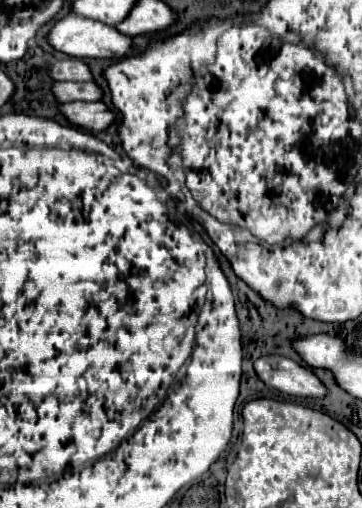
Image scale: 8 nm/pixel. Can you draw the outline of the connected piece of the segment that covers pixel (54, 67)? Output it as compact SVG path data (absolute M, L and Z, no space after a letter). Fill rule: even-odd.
M79 58L59 60L51 64L49 72L55 80L71 80L71 82L91 82L93 80L91 68L85 62L81 62Z

